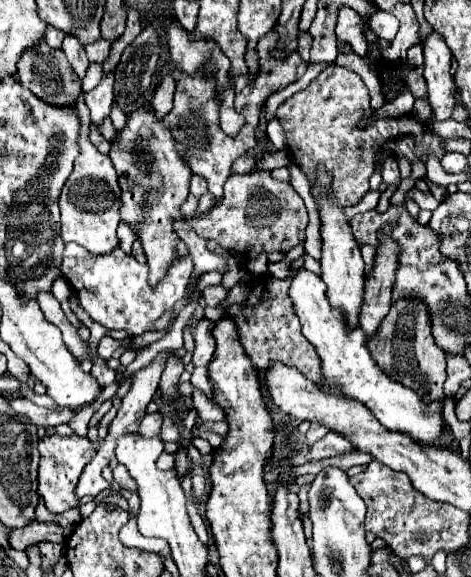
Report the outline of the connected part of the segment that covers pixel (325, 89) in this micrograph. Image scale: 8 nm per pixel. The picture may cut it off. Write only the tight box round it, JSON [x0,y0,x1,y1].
[277,64,447,206]

